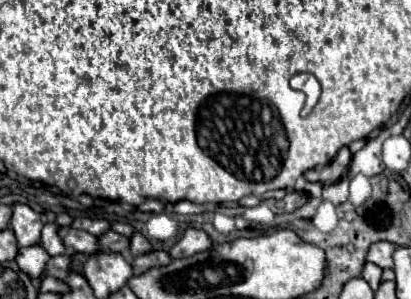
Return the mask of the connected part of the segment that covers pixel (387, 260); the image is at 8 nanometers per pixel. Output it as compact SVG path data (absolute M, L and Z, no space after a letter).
M375 242L367 252L367 262L373 262L381 268L393 268L393 260L391 260L393 250L395 250L395 244L391 242Z

